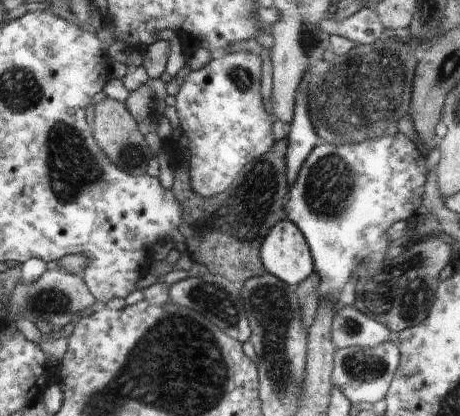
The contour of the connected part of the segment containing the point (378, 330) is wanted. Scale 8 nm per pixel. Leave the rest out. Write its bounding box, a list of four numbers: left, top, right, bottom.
[331,305,394,348]

